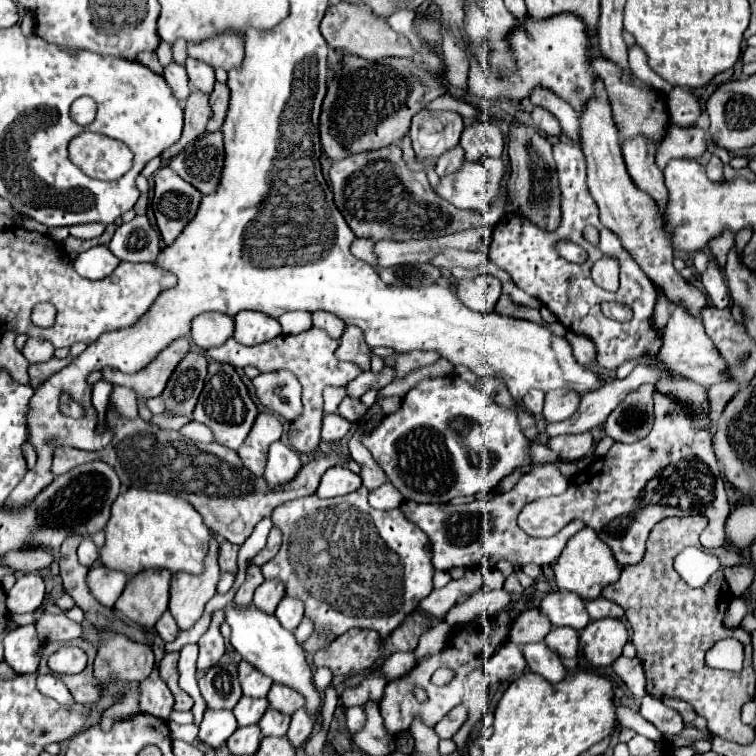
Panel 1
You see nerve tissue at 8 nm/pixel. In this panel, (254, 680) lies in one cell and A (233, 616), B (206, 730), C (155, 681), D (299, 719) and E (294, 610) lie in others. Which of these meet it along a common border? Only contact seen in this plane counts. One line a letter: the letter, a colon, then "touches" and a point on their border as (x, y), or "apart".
A: touches (257, 669)
B: apart
C: apart
D: apart
E: apart

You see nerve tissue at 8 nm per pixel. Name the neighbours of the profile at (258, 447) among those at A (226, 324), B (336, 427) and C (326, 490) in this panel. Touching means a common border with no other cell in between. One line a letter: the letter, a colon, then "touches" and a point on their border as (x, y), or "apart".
A: apart
B: apart
C: apart

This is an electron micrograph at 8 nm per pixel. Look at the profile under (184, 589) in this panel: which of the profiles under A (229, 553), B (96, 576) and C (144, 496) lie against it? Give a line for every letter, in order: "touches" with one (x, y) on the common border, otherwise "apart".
A: touches (217, 556)
B: apart
C: touches (203, 561)

